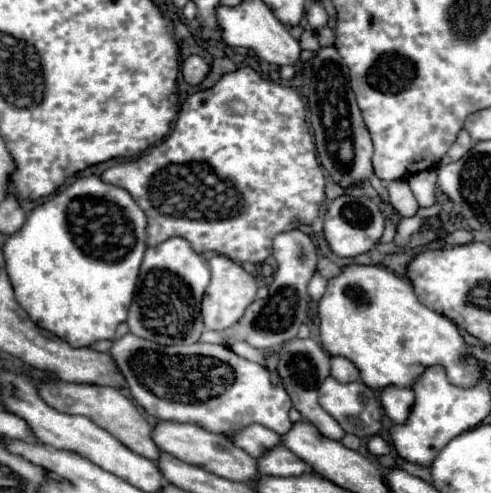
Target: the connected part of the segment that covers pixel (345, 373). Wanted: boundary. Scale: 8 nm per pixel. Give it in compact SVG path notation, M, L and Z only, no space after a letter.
M333 356L331 358L331 376L337 378L339 382L355 382L355 380L359 380L359 370L351 360L347 360L343 356Z

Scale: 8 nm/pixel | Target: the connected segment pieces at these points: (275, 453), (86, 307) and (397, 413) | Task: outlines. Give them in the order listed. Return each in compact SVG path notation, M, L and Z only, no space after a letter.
M285 446L269 448L263 456L257 458L257 466L261 474L271 476L299 476L309 470L309 466L291 454Z
M79 176L71 186L67 186L61 192L57 192L55 196L51 196L43 204L35 206L31 210L31 214L27 216L23 228L17 230L15 234L11 234L9 240L5 242L3 252L5 252L5 262L7 262L7 274L9 274L9 280L11 280L13 290L15 290L15 300L29 314L29 318L33 322L37 322L41 328L53 332L55 336L63 338L73 348L83 348L83 346L89 346L89 344L99 342L99 340L113 340L117 326L127 320L127 310L131 306L131 298L133 298L139 266L141 266L141 260L143 260L143 252L147 248L145 246L145 226L147 226L147 216L137 206L137 202L131 198L131 194L127 190L123 190L119 186L113 186L113 184L105 184L99 176Z
M385 386L381 390L381 404L387 412L387 416L395 424L403 424L409 416L409 410L413 406L415 394L411 388L399 388L399 386Z

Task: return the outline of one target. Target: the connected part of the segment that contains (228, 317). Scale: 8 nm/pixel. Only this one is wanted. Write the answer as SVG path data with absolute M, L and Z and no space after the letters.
M219 254L209 258L209 270L211 270L211 284L207 286L201 302L201 316L207 330L225 330L233 326L243 316L245 308L255 300L257 280L249 272L245 272L239 264L235 264L231 258Z

